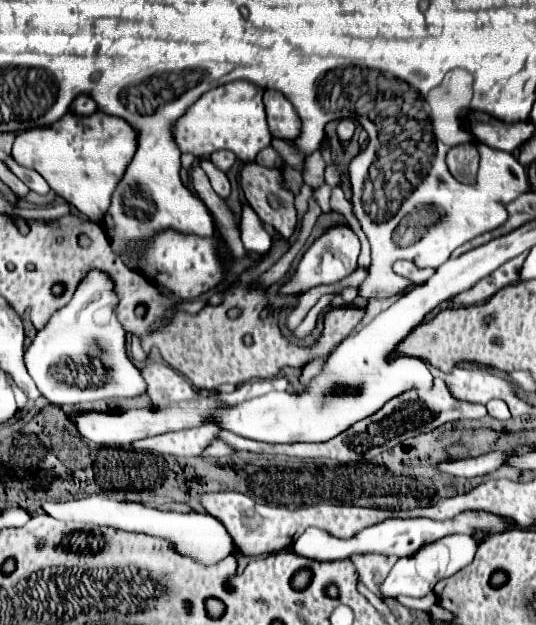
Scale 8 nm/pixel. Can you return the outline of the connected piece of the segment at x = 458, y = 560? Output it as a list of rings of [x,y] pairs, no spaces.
[[[466,534],[444,536],[444,538],[436,540],[436,542],[420,548],[416,554],[400,558],[394,564],[392,572],[388,574],[388,580],[384,580],[380,590],[384,592],[386,598],[396,598],[398,594],[408,594],[408,596],[416,596],[416,598],[426,596],[428,592],[434,590],[438,580],[450,578],[456,572],[460,572],[462,568],[466,568],[474,560],[476,550],[478,550],[478,542],[472,536],[466,536]]]

